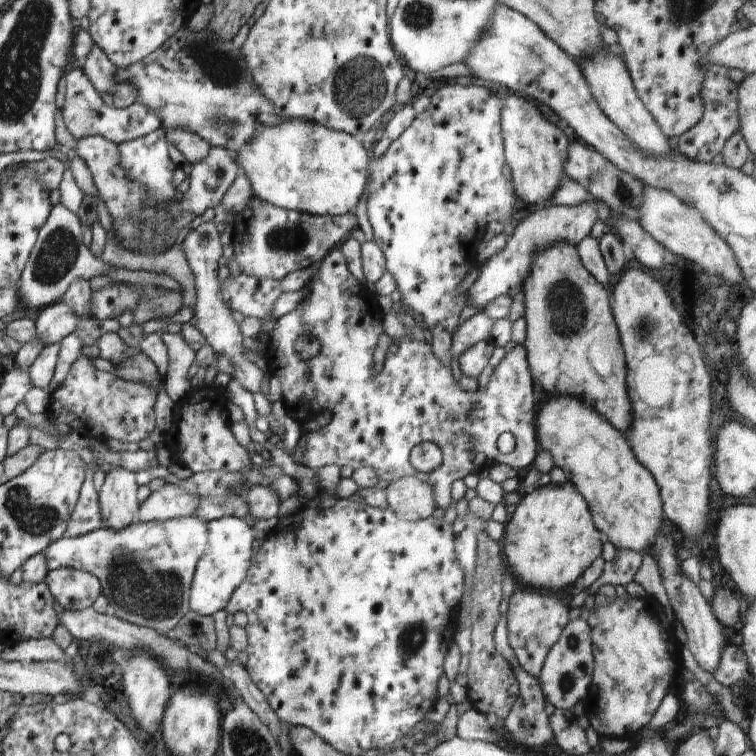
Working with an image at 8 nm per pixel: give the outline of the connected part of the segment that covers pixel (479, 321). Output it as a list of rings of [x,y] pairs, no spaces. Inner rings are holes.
[[[479,312],[458,325],[458,330],[454,332],[449,348],[451,352],[451,365],[449,367],[456,382],[459,382],[462,373],[459,365],[460,355],[473,344],[491,338],[490,330],[492,330],[493,324],[494,321],[486,316],[486,313]]]

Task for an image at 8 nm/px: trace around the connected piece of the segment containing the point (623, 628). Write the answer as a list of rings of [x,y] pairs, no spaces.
[[[646,595],[645,597],[633,598],[628,597],[623,599],[618,597],[616,601],[605,606],[595,606],[591,611],[589,611],[589,618],[587,623],[591,628],[591,639],[593,642],[593,673],[591,678],[591,686],[596,688],[596,698],[594,704],[596,708],[594,710],[588,710],[590,716],[596,718],[596,722],[592,721],[593,727],[597,730],[597,734],[601,737],[608,738],[618,738],[624,737],[625,739],[632,740],[635,738],[636,732],[643,727],[649,724],[651,716],[658,710],[659,704],[662,702],[662,699],[665,697],[665,694],[670,692],[676,692],[677,690],[677,673],[679,670],[679,648],[680,644],[674,635],[672,623],[666,619],[666,615],[662,610],[662,605],[652,596]]]

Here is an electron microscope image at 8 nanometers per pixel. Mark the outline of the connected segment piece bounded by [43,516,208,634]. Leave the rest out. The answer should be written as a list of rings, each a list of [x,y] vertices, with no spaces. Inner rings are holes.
[[[198,516],[180,517],[166,521],[137,521],[123,530],[104,527],[83,536],[63,537],[44,550],[48,571],[58,568],[84,570],[100,580],[106,601],[114,610],[114,617],[166,634],[176,627],[180,618],[190,611],[190,588],[200,556],[208,544],[208,522]]]

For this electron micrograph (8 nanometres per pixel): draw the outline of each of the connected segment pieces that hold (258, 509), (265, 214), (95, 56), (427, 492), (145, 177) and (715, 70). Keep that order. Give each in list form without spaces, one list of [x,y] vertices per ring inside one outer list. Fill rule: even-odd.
[[[252,486],[245,493],[245,500],[248,502],[249,520],[256,522],[259,520],[270,519],[277,516],[282,504],[278,492],[274,492],[270,486]]]
[[[256,195],[250,197],[247,206],[234,216],[235,236],[232,243],[239,270],[257,279],[277,281],[296,269],[302,270],[320,262],[330,250],[340,247],[350,238],[352,230],[358,228],[354,211],[340,216],[311,215],[274,206]]]
[[[92,45],[82,69],[100,96],[104,93],[112,94],[113,88],[116,86],[116,67],[98,45]]]
[[[400,477],[386,488],[386,502],[399,519],[416,522],[429,518],[436,509],[433,490],[416,477]]]
[[[160,126],[146,136],[120,143],[118,150],[120,151],[121,165],[126,174],[147,188],[151,201],[168,206],[170,203],[177,203],[175,200],[177,189],[172,186],[171,182],[173,172],[178,166],[172,163],[168,155],[169,144],[165,133],[166,130]]]
[[[720,63],[710,64],[706,71],[701,88],[704,107],[703,118],[696,126],[679,136],[678,150],[689,159],[710,163],[712,158],[721,152],[725,140],[728,140],[734,132],[739,130],[737,115],[737,90],[739,84],[728,77],[728,69]]]

